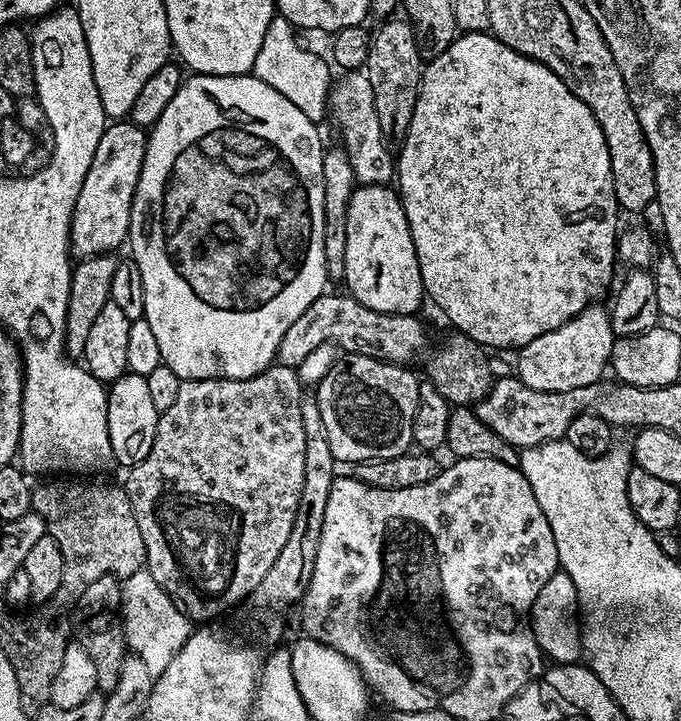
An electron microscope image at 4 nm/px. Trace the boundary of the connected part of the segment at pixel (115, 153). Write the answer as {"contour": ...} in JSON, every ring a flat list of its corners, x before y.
{"contour":[[112,122,105,127,98,150,94,150,94,162,90,162,90,170,86,170,86,182,82,182,72,215,70,248,77,257,112,254,117,251,115,248,119,244,127,241,134,190,142,174,147,145,145,129,136,124]]}

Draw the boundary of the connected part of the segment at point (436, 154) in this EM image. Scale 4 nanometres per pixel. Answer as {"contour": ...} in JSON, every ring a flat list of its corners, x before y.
{"contour":[[491,31,466,32,457,35,452,45,446,51,440,52,427,61,420,77,418,98,414,102,414,118,410,118,410,126,406,130,406,138,399,145,398,151,400,151,400,156,398,152,398,159,394,164,394,180,397,185,400,183,398,195,404,207,406,222,410,226,410,238,414,238,414,250,418,254,418,266,422,270,424,290,427,299,429,301,433,300,444,311,445,318,456,327,453,329,459,335,469,336,474,342,478,342,488,350,504,350,500,348,519,350,525,348,530,342,534,342,534,338,538,338,550,330,558,330,558,326,570,322,582,309,589,307,593,302,599,301,596,299,607,290,608,283,612,280,612,271,615,270,616,264,618,265,618,227,616,228,618,207,614,192,614,182,611,178,610,150,606,146,606,138,602,134,602,126,598,126,598,122,591,110,564,85,562,78,558,78,558,74,554,74,544,64,540,64,537,60,531,60,528,56,523,56,514,50,510,50,510,46,503,44,499,38,492,35]]}

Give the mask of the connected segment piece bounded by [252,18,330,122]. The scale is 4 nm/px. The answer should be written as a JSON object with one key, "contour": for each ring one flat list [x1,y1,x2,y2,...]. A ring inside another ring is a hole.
{"contour":[[274,18,270,22,270,30,266,30,266,38,262,38,262,50,258,50,258,58,254,58,252,72,266,86,274,86,282,98,290,98,306,118,320,122,325,119,328,106,329,65,319,60,308,48,300,45,297,29,290,21],[328,67,328,68,327,68]]}

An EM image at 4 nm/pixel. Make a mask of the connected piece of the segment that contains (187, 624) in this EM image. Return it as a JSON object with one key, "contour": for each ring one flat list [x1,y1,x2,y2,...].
{"contour":[[147,570,130,574,122,584,122,611,124,613,124,638,127,647,146,662,153,678,160,676,166,666,182,650,194,632,193,621,181,605,169,596]]}

